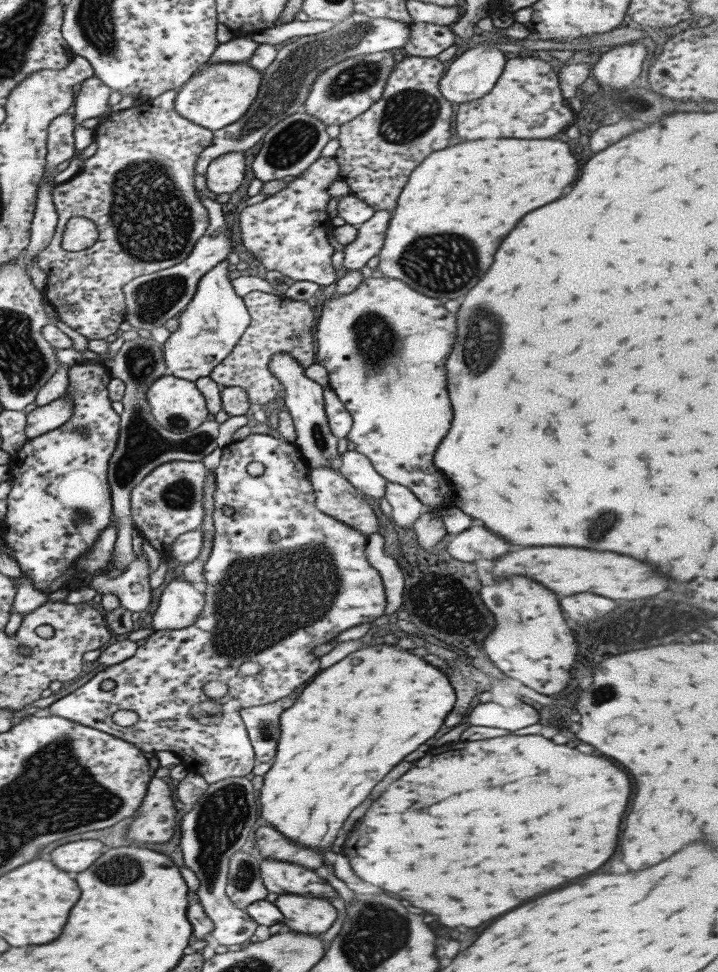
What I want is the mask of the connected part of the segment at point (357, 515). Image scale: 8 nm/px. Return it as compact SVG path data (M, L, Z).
M312 468L309 477L318 509L360 530L367 537L379 532L378 518L370 504L339 471L332 468Z

